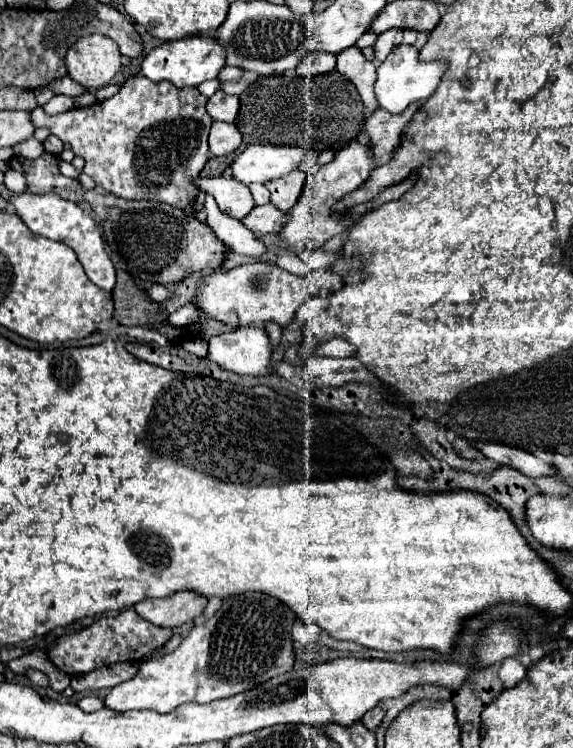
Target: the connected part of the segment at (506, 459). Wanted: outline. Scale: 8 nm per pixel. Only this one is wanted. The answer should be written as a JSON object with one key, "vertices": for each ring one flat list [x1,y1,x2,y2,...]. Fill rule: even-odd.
{"vertices":[[475,444,487,458,495,460,497,464,505,464,511,466,515,470,519,470,521,474,529,476,529,478,553,478,557,476,557,468,547,462,537,458,531,452,519,450,519,448,511,448,511,446,503,446,503,444]]}

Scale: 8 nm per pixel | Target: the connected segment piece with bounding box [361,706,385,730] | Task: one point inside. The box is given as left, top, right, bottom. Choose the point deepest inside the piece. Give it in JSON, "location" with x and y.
{"location":[372,719]}

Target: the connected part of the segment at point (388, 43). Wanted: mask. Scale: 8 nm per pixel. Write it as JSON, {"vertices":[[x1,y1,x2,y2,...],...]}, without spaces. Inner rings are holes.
{"vertices":[[401,28,387,30,387,32,379,34,379,36,377,36,377,42,373,44,373,48,375,48,375,60,377,60,377,62,383,62,383,60,387,58,387,54,389,54,395,46,415,44,415,40,417,40,417,32,401,30]]}

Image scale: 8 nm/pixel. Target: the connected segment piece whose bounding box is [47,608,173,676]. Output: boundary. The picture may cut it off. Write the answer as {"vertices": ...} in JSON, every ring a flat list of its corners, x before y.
{"vertices":[[133,608,117,612,117,614,105,614,97,618,91,626,83,628,81,632,75,634,65,634,57,640,55,646,47,650,49,660,65,674,75,676,75,674,87,674,95,668,111,666,117,662,141,662,145,660,153,650,161,648,169,638,171,630,153,626,139,618]]}

